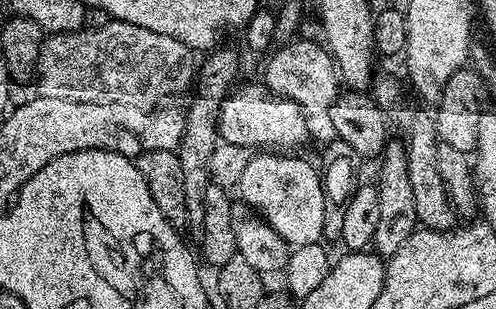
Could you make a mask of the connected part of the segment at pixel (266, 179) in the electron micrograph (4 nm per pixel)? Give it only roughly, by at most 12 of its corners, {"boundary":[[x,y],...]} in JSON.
{"boundary":[[257,153],[238,193],[295,248],[324,238],[321,175]]}

